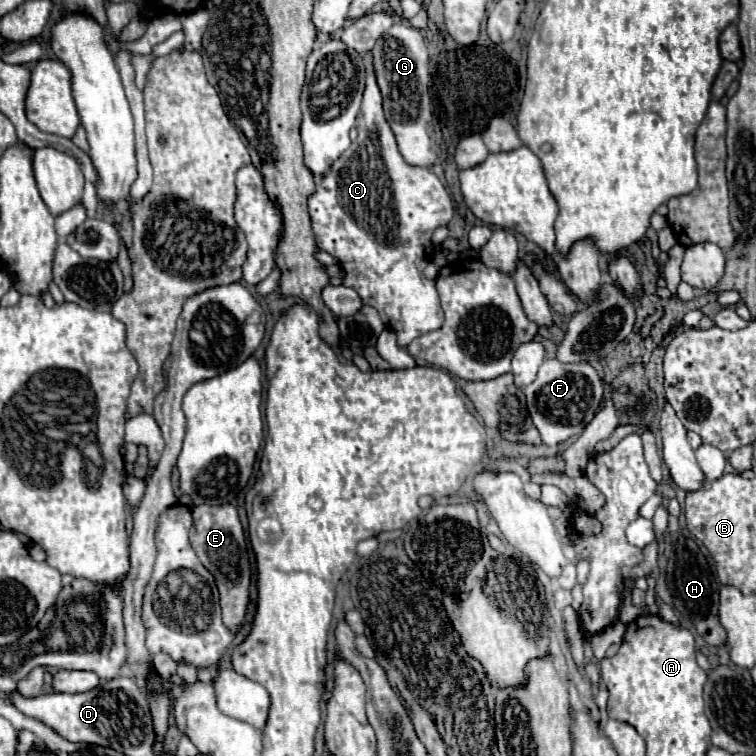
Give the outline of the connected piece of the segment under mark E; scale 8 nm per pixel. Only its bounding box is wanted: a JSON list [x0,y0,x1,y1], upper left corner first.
[190,505,250,633]

